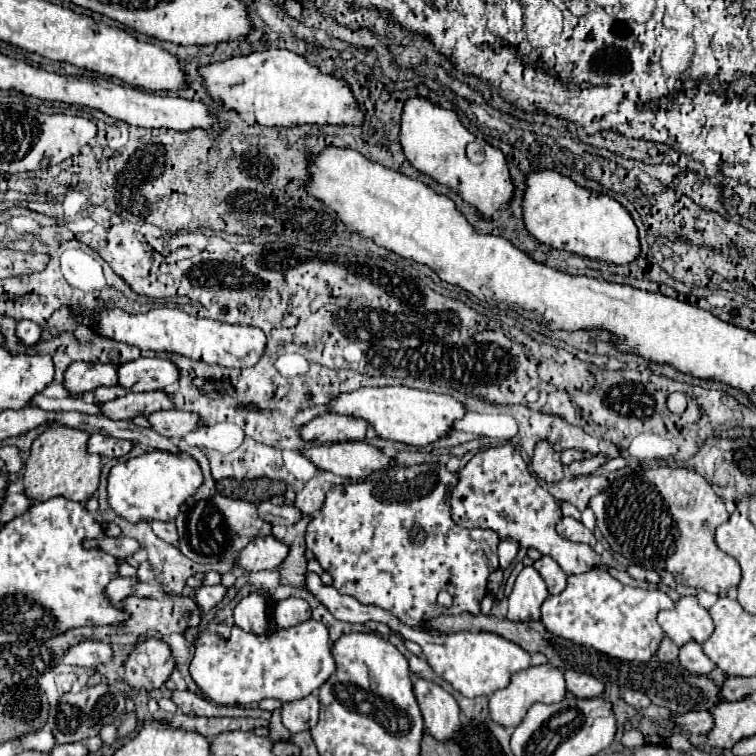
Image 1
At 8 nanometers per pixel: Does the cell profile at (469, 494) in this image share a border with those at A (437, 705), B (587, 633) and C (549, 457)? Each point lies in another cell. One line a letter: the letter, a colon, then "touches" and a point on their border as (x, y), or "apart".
A: apart
B: touches (586, 571)
C: touches (532, 472)

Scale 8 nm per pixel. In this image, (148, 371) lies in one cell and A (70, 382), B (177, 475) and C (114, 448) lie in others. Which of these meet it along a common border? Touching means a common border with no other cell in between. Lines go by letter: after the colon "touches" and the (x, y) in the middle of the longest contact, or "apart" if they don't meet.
A: touches (117, 374)
B: apart
C: apart

